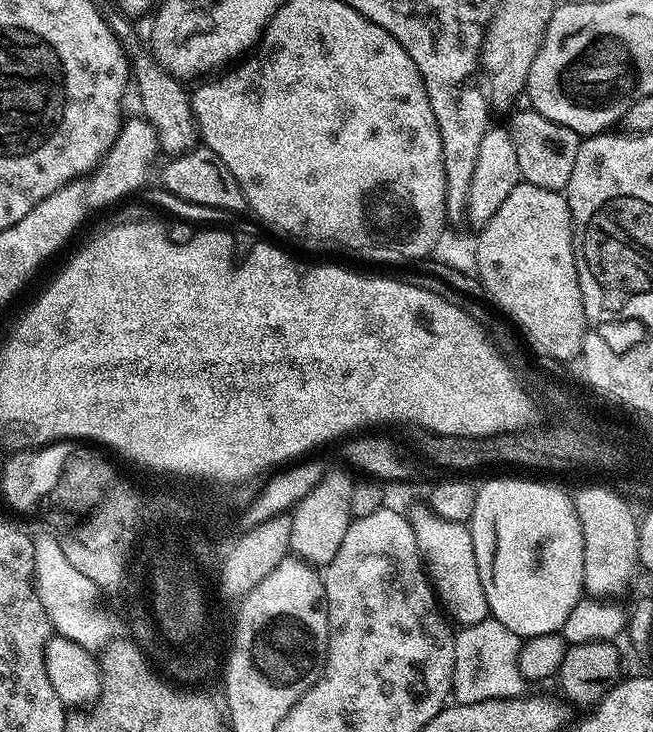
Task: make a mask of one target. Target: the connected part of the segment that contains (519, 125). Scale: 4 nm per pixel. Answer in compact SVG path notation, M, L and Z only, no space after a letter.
M520 112L510 123L514 154L518 154L520 179L525 184L542 186L542 190L564 192L574 171L574 158L578 158L581 137L574 130L546 118L540 112Z

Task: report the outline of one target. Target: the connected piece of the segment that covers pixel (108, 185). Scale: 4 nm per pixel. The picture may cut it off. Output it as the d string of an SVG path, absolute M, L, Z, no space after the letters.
M143 118L137 120L125 119L120 125L118 138L110 146L110 150L100 159L94 171L87 177L84 189L84 203L89 209L108 208L119 202L123 196L145 187L144 179L148 176L148 167L152 159L158 156L160 143L152 125Z

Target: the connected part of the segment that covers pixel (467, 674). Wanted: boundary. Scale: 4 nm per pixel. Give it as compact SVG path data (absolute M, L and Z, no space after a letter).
M491 618L465 625L456 635L453 699L460 704L497 700L521 695L526 681L519 670L521 637Z

